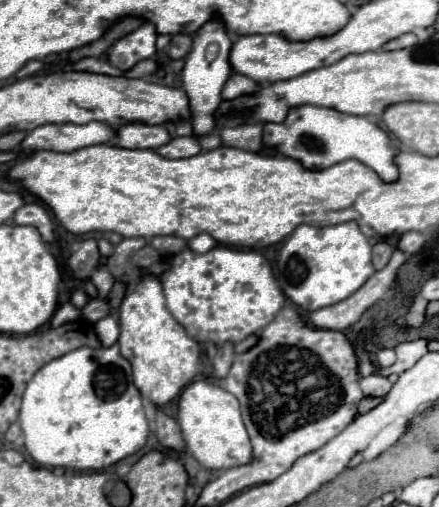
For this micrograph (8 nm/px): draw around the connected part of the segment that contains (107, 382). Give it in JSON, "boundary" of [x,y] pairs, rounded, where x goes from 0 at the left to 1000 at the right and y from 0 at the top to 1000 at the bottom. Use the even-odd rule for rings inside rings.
{"boundary":[[[269,677],[228,688],[182,684],[105,716],[59,759],[41,834],[50,842],[55,882],[82,913],[105,921],[155,921],[178,929],[237,925],[269,913],[273,905],[319,890],[342,854],[323,803],[323,779],[305,763],[301,724],[273,700]]]}

